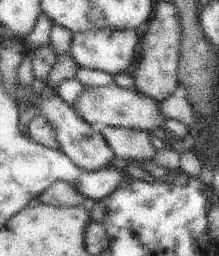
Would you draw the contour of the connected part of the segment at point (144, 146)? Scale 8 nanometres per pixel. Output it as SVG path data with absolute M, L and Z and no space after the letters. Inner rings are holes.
M107 125L102 128L109 144L120 158L128 160L150 160L156 154L149 132L126 127Z

